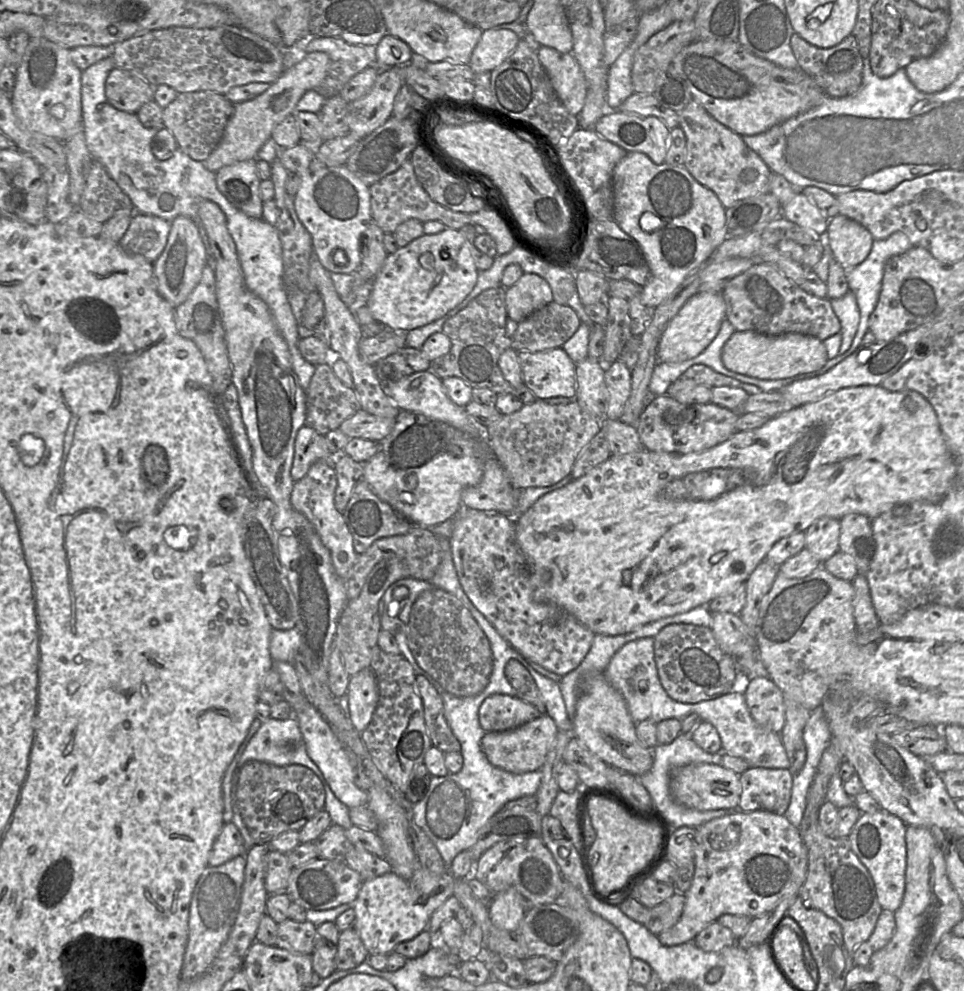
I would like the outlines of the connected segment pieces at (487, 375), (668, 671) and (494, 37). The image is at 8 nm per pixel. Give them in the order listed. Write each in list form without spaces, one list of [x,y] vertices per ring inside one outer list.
[[[499,286],[483,291],[444,323],[441,331],[449,337],[451,348],[447,354],[432,361],[428,370],[441,379],[458,377],[472,389],[488,388],[497,395],[512,394],[524,404],[531,404],[537,400],[533,392],[525,384],[513,387],[505,380],[498,365],[501,354],[512,345],[511,338],[506,335],[506,289]]]
[[[677,623],[664,627],[654,637],[654,658],[666,693],[681,703],[699,703],[735,691],[738,666],[717,643],[711,628]]]
[[[509,29],[483,31],[468,62],[473,73],[492,72],[511,55],[519,40],[518,35]]]

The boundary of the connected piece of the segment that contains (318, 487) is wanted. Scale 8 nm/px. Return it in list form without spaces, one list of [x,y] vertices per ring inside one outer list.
[[[319,460],[310,467],[302,479],[294,482],[290,501],[293,508],[302,513],[313,525],[321,542],[330,551],[332,564],[337,575],[343,580],[347,580],[357,553],[354,551],[353,538],[342,513],[335,507],[336,486],[337,478],[333,463]]]

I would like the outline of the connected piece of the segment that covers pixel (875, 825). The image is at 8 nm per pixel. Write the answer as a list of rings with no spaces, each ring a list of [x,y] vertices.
[[[880,809],[862,813],[848,836],[852,851],[873,879],[881,908],[893,913],[901,906],[905,891],[906,829],[907,825],[900,818]]]

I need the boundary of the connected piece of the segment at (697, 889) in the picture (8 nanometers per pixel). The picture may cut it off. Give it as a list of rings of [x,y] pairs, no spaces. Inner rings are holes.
[[[736,810],[712,819],[696,828],[694,835],[695,871],[691,886],[684,893],[685,904],[680,919],[657,935],[665,946],[693,942],[696,935],[724,914],[755,918],[779,902],[785,895],[799,895],[807,873],[808,855],[800,830],[785,815],[756,810]]]

